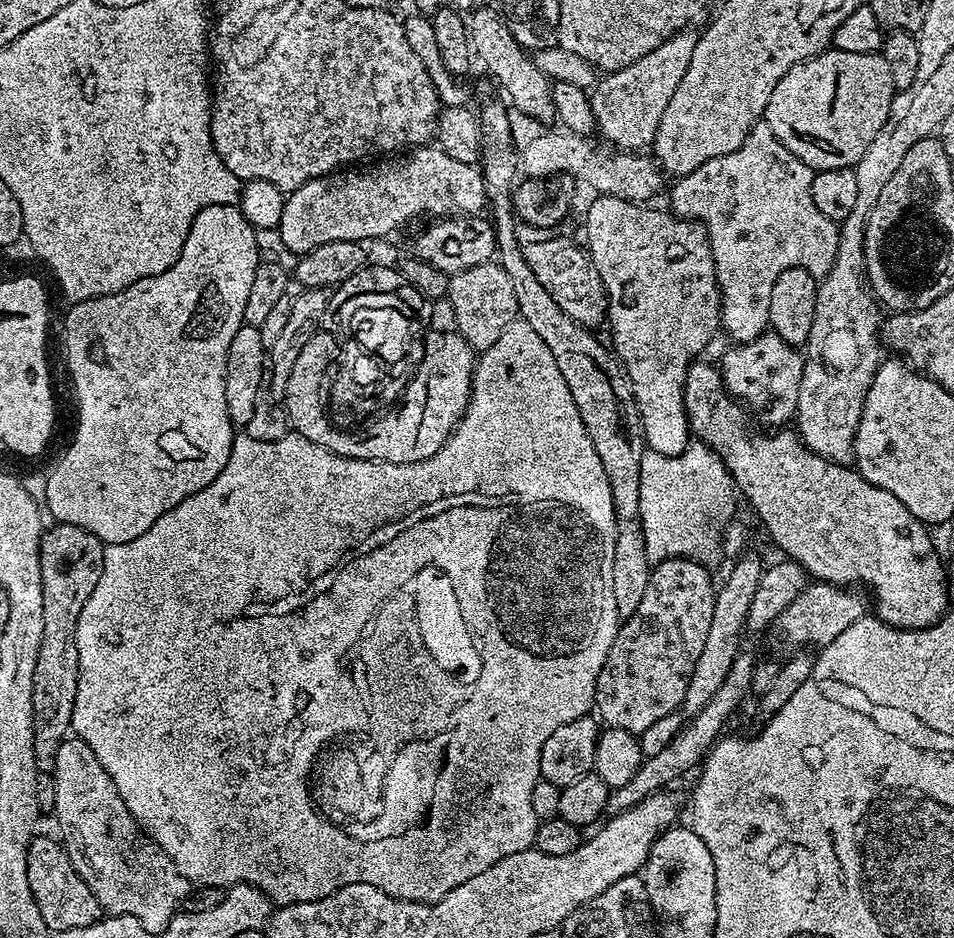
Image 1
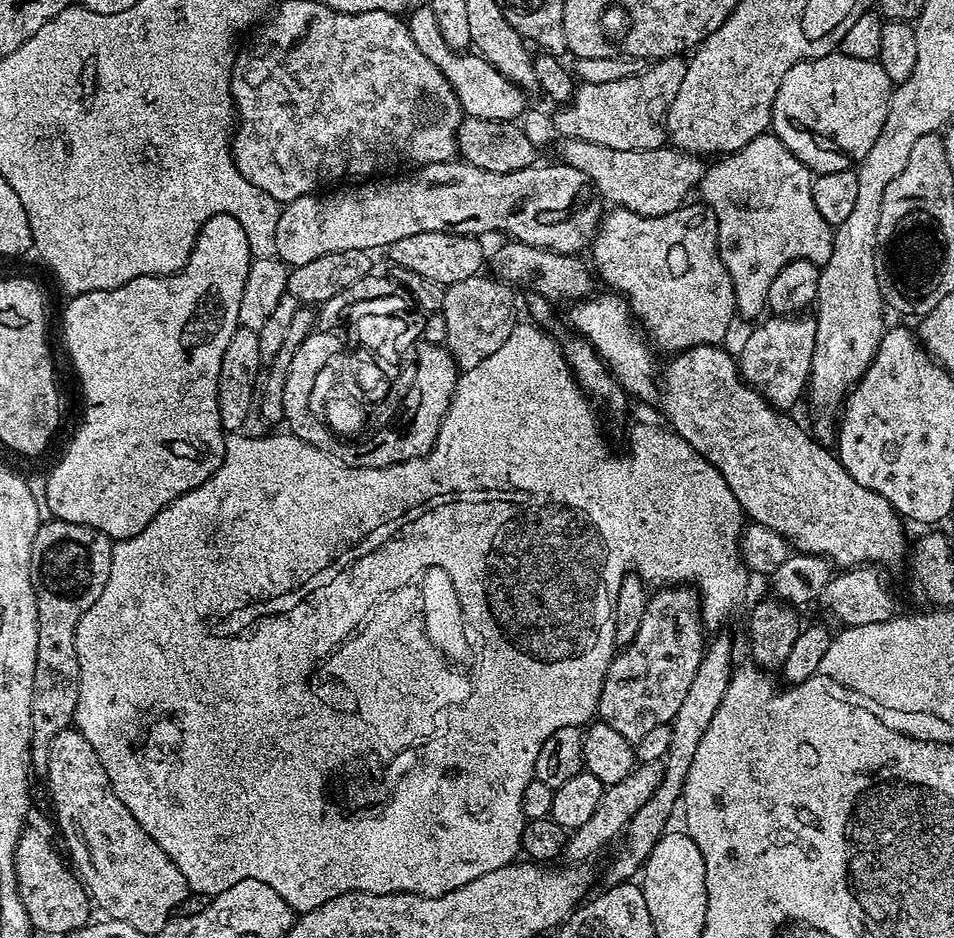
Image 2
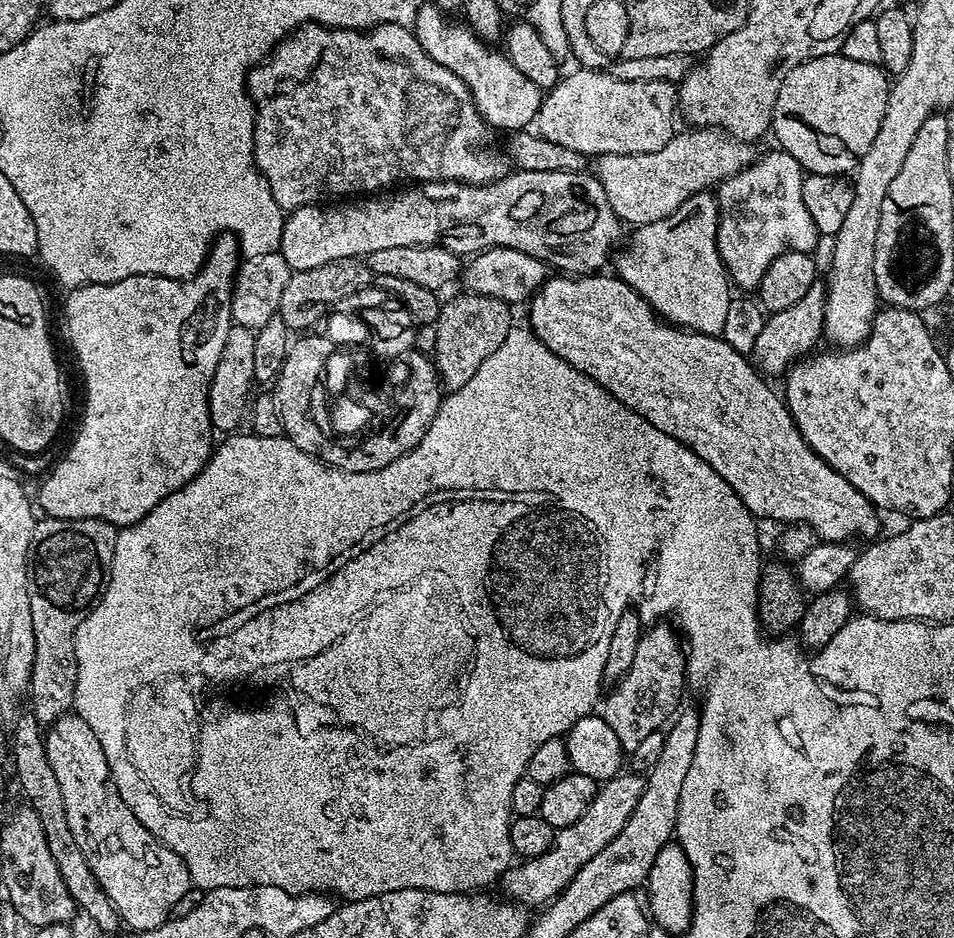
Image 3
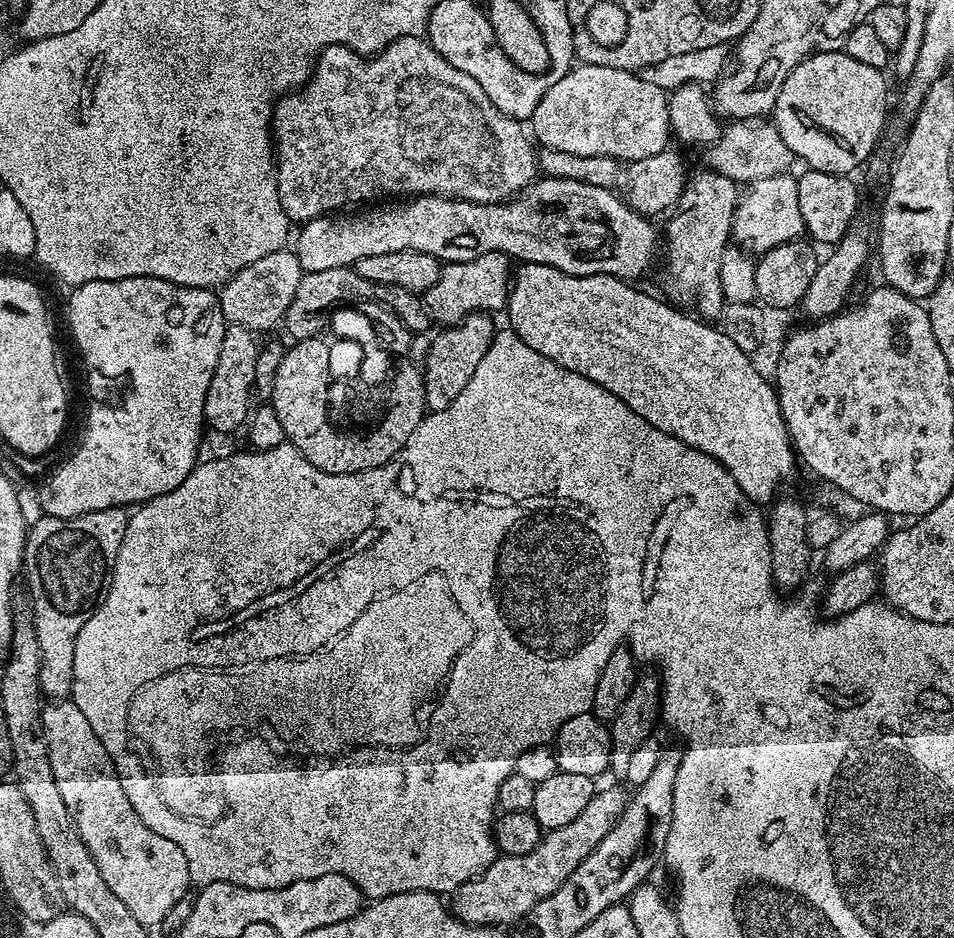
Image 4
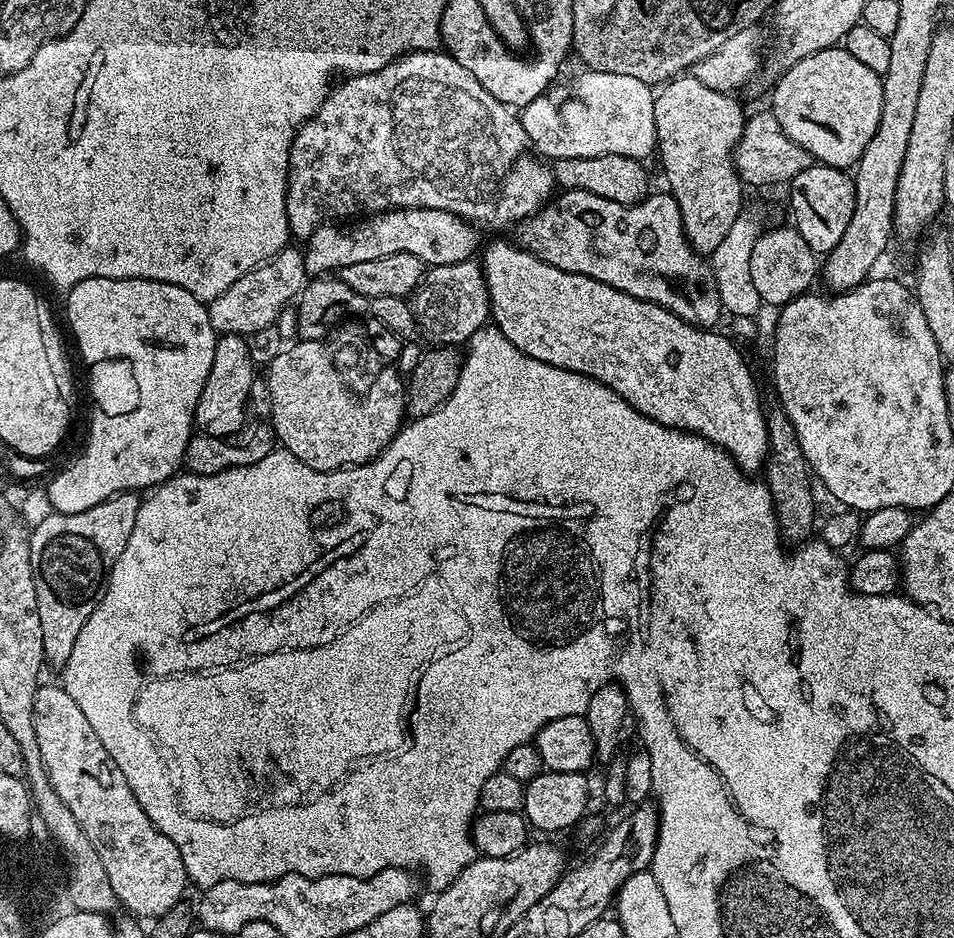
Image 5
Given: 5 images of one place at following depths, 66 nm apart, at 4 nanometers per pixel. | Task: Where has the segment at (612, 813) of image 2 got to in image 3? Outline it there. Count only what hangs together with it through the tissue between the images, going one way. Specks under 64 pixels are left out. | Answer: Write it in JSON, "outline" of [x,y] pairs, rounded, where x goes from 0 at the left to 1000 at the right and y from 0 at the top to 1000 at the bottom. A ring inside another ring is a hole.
{"outline":[[[661,821],[651,822],[649,827],[632,833],[625,841],[623,855],[618,855],[618,859],[614,859],[610,872],[606,872],[606,876],[600,877],[599,881],[586,884],[582,888],[578,902],[572,906],[572,910],[559,913],[545,919],[545,922],[542,920],[540,923],[534,924],[526,935],[529,951],[527,954],[546,966],[555,966],[553,964],[570,966],[582,959],[587,954],[587,950],[600,939],[602,932],[606,932],[606,928],[610,928],[610,923],[614,923],[614,919],[618,919],[618,915],[624,915],[630,906],[635,906],[635,902],[639,902],[639,898],[644,898],[644,893],[648,893],[652,881],[656,881],[656,872],[660,872],[660,868],[665,868],[665,859],[669,859],[669,851],[673,851],[675,833],[674,826]]]}

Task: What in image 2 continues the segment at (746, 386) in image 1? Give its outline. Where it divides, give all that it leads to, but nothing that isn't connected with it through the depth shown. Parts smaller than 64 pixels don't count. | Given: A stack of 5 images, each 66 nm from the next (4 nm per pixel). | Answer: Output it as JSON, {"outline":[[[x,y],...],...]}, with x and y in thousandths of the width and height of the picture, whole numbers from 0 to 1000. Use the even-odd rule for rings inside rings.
{"outline":[[[851,335],[806,336],[806,341],[798,340],[792,351],[780,362],[774,375],[776,404],[796,418],[810,435],[830,437],[844,421],[847,400],[853,382],[853,356],[855,338]]]}

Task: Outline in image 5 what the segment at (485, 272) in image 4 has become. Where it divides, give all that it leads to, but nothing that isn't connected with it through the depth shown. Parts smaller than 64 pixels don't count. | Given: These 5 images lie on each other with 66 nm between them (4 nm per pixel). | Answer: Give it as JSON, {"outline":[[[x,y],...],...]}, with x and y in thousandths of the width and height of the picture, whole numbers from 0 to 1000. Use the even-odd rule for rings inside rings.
{"outline":[[[498,276],[450,285],[434,312],[431,326],[439,353],[445,354],[454,368],[490,368],[495,357],[514,341],[516,323],[512,317],[506,285]]]}

